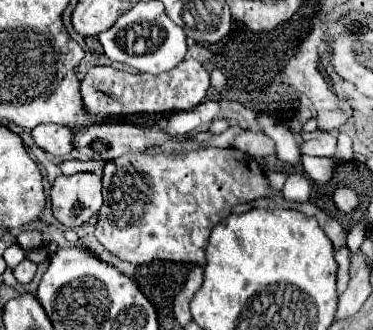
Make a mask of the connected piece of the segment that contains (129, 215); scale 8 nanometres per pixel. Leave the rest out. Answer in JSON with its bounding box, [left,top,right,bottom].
[96,149,270,265]

